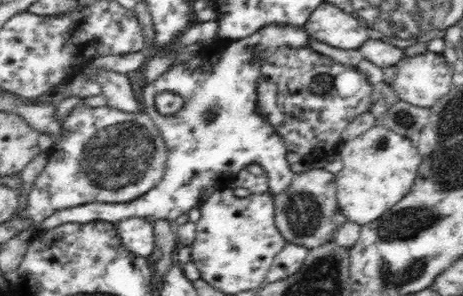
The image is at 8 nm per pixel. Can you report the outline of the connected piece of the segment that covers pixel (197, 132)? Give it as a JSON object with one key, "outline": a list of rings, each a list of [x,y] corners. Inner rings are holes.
{"outline":[[[267,25],[243,40],[213,43],[204,48],[196,58],[190,62],[181,62],[167,69],[159,79],[147,84],[143,89],[142,110],[149,116],[155,127],[159,130],[167,148],[167,161],[164,175],[153,190],[147,194],[127,201],[127,203],[86,203],[69,209],[55,211],[37,225],[37,231],[53,229],[65,223],[91,223],[91,221],[106,221],[117,223],[127,218],[141,218],[151,223],[157,220],[167,220],[169,223],[183,213],[189,213],[194,207],[202,203],[217,191],[227,187],[227,183],[238,175],[239,171],[247,165],[259,164],[269,177],[269,191],[274,195],[285,191],[291,181],[296,177],[287,162],[288,145],[284,139],[273,130],[273,126],[255,113],[257,101],[257,79],[261,76],[262,63],[267,55],[277,51],[279,47],[305,48],[310,36],[304,27],[291,27],[290,25]],[[159,93],[177,93],[183,98],[183,107],[173,115],[161,115],[155,108],[155,97]]]}

